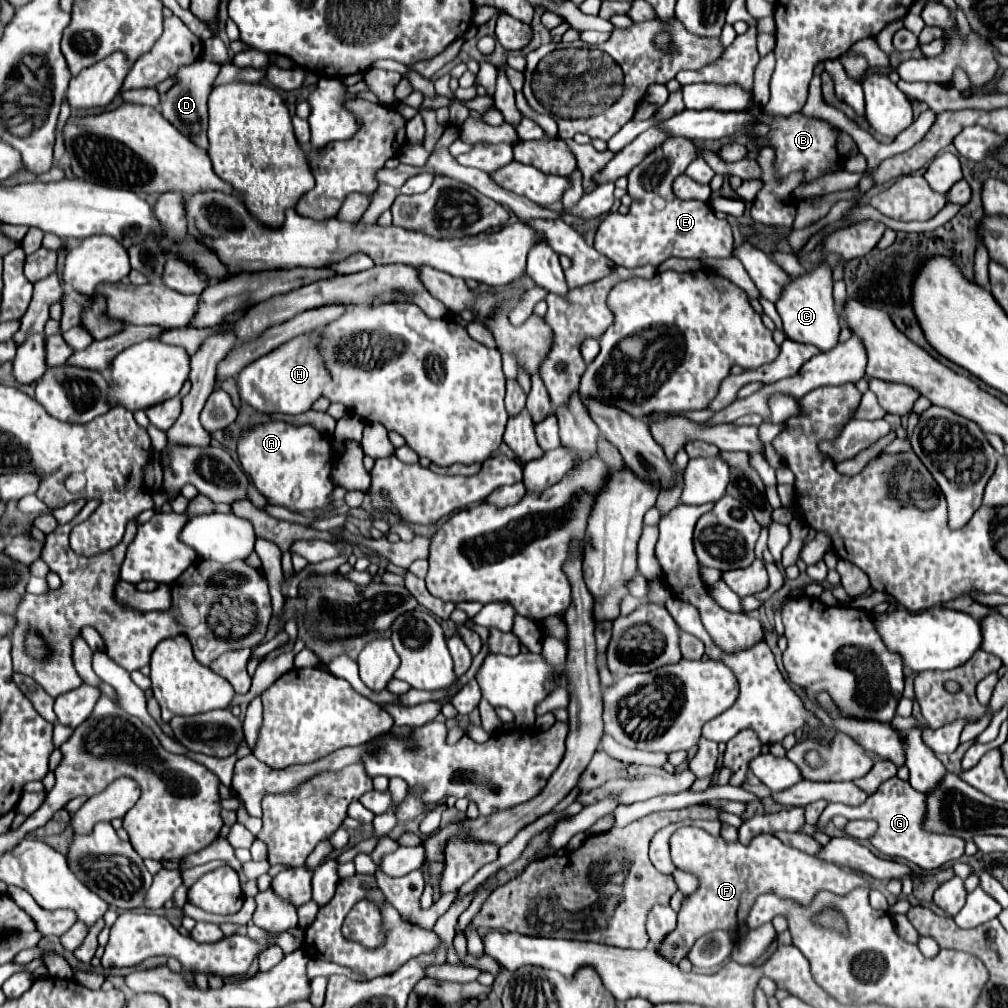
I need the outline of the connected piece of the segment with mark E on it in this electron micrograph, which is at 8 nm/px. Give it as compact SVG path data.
M669 138L665 140L659 148L655 148L641 164L637 164L631 172L629 172L629 196L631 196L631 206L629 206L629 214L607 214L605 220L599 224L599 230L595 234L595 248L605 254L609 260L613 260L617 266L625 266L625 268L637 268L637 266L645 266L651 264L655 268L659 268L661 262L665 262L667 258L675 256L675 258L695 258L695 260L703 260L703 258L731 258L733 256L733 234L731 234L731 226L727 220L719 220L713 214L713 208L708 202L698 200L681 200L673 194L673 180L685 172L685 168L689 166L689 162L693 158L697 158L697 150L695 144L691 140L683 140L683 138Z

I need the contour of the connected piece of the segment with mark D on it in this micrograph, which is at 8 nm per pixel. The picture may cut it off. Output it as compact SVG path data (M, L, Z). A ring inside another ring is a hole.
M195 60L191 64L185 64L183 68L179 68L179 72L173 76L177 82L163 94L161 100L161 114L189 140L193 140L197 146L207 148L207 96L213 90L213 82L219 74L219 64L209 62L209 60Z

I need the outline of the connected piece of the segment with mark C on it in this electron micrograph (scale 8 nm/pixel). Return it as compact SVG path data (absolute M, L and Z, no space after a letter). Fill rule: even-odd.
M823 264L813 272L805 274L803 278L793 278L793 282L783 290L783 296L775 306L783 320L783 330L787 338L803 344L813 344L821 352L829 352L831 348L837 346L841 324L833 304L833 280L831 280L829 266Z

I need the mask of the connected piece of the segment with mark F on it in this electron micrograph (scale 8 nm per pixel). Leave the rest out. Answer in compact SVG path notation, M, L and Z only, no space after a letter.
M687 826L679 828L671 836L669 844L677 870L689 872L699 880L697 890L687 894L679 908L677 928L663 938L663 944L657 950L657 954L671 960L671 964L679 964L683 958L687 958L695 940L707 932L723 930L733 938L733 942L739 942L743 936L747 936L747 930L751 930L747 926L747 916L761 894L775 894L783 900L807 906L821 890L829 890L837 896L845 896L855 888L873 890L871 882L861 874L799 852L771 834L757 834L745 846L739 840L727 842L723 836L713 836L701 828Z

